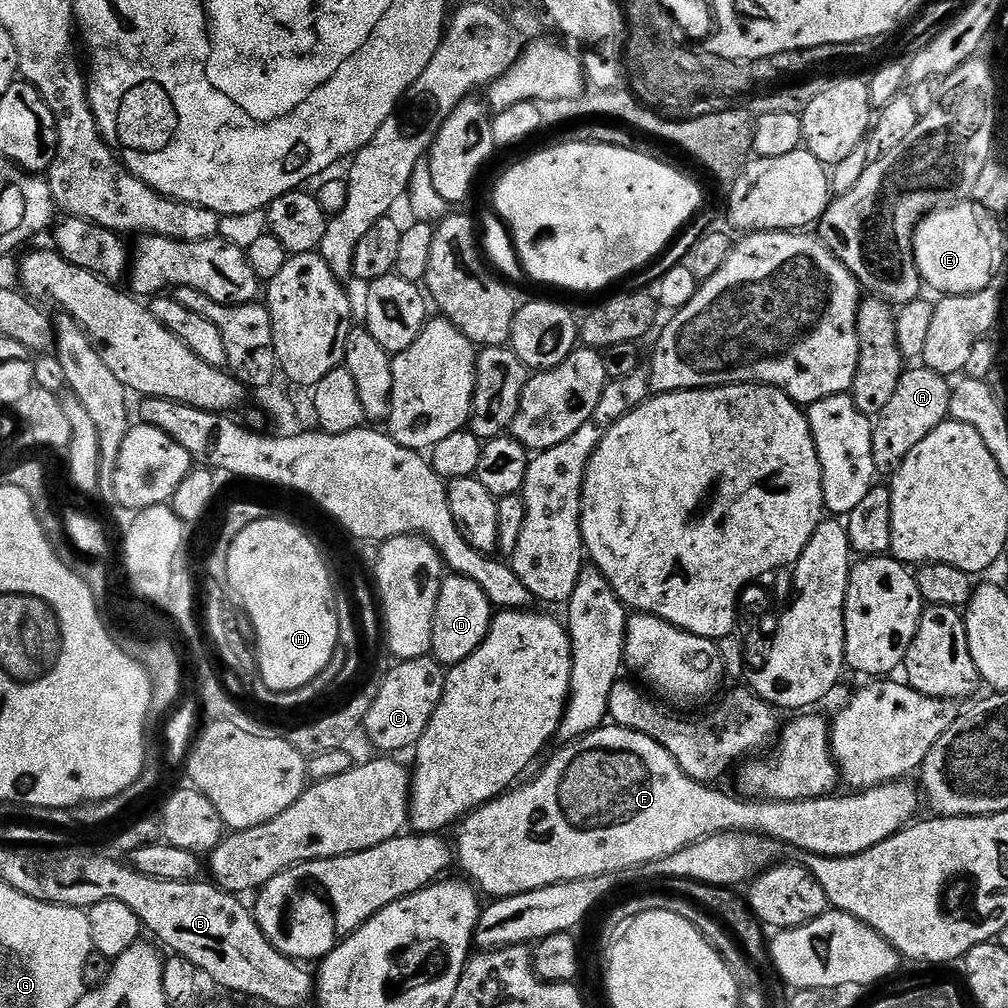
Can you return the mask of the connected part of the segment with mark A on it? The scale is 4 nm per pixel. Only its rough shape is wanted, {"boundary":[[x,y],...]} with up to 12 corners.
{"boundary":[[900,375],[872,426],[874,466],[891,477],[949,419],[949,377]]}

